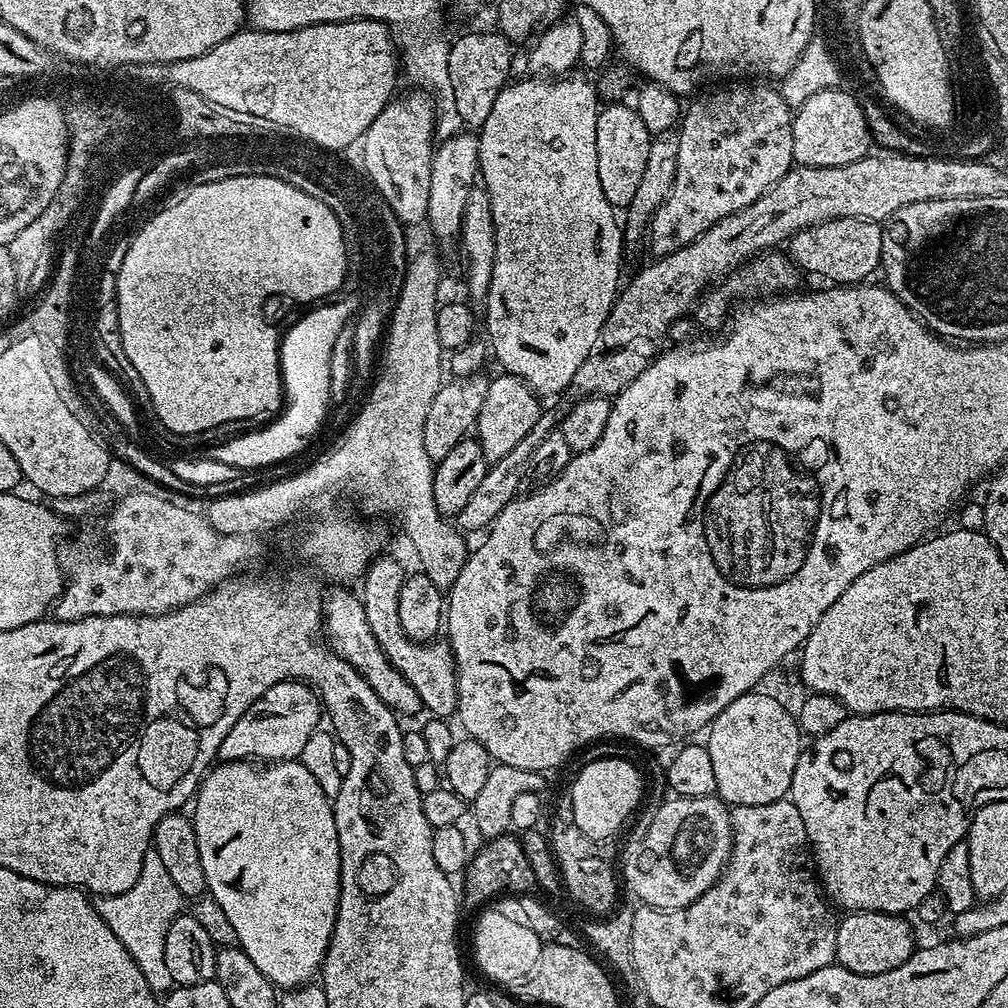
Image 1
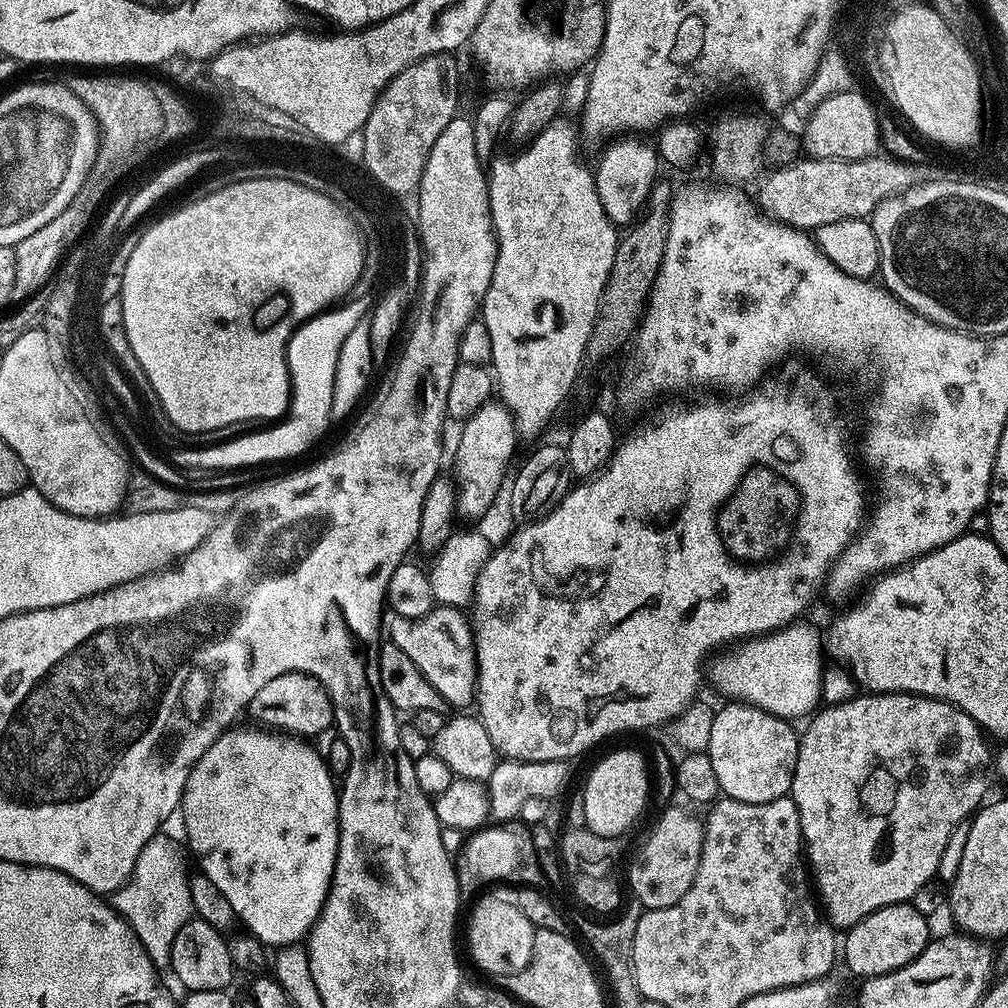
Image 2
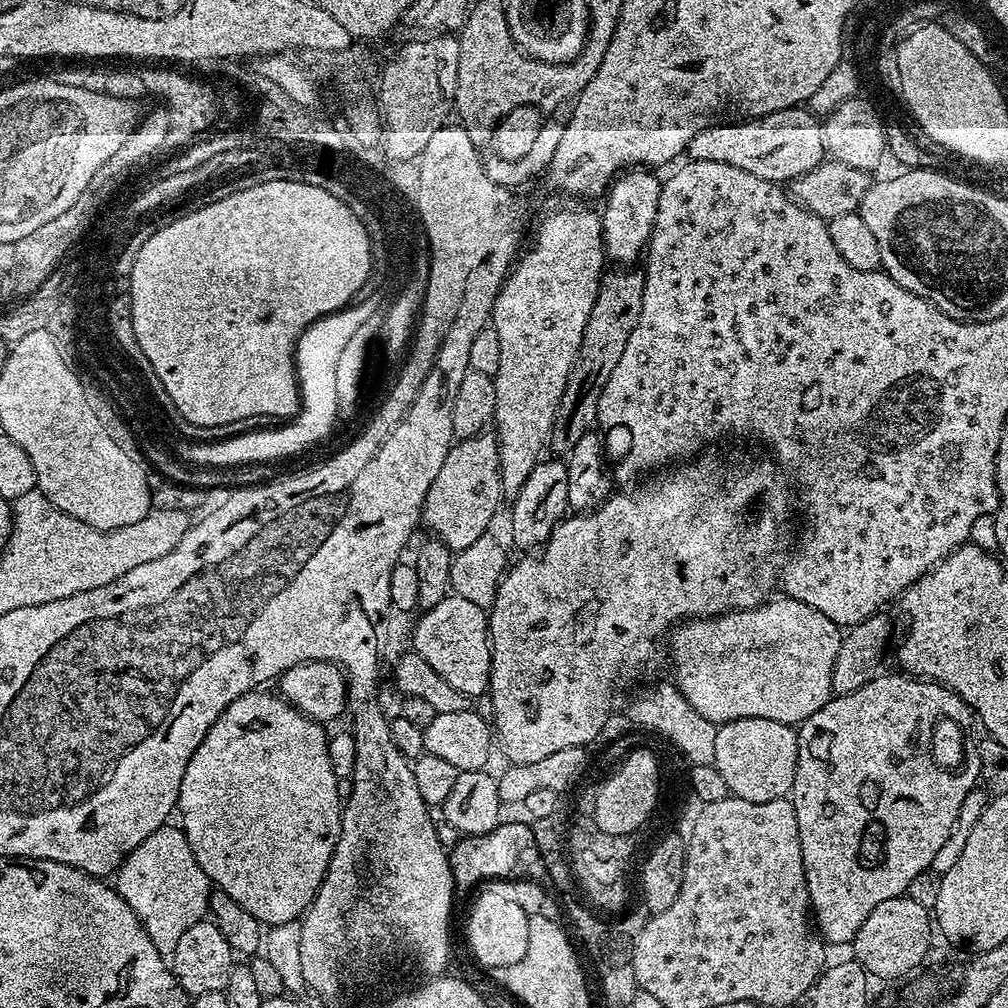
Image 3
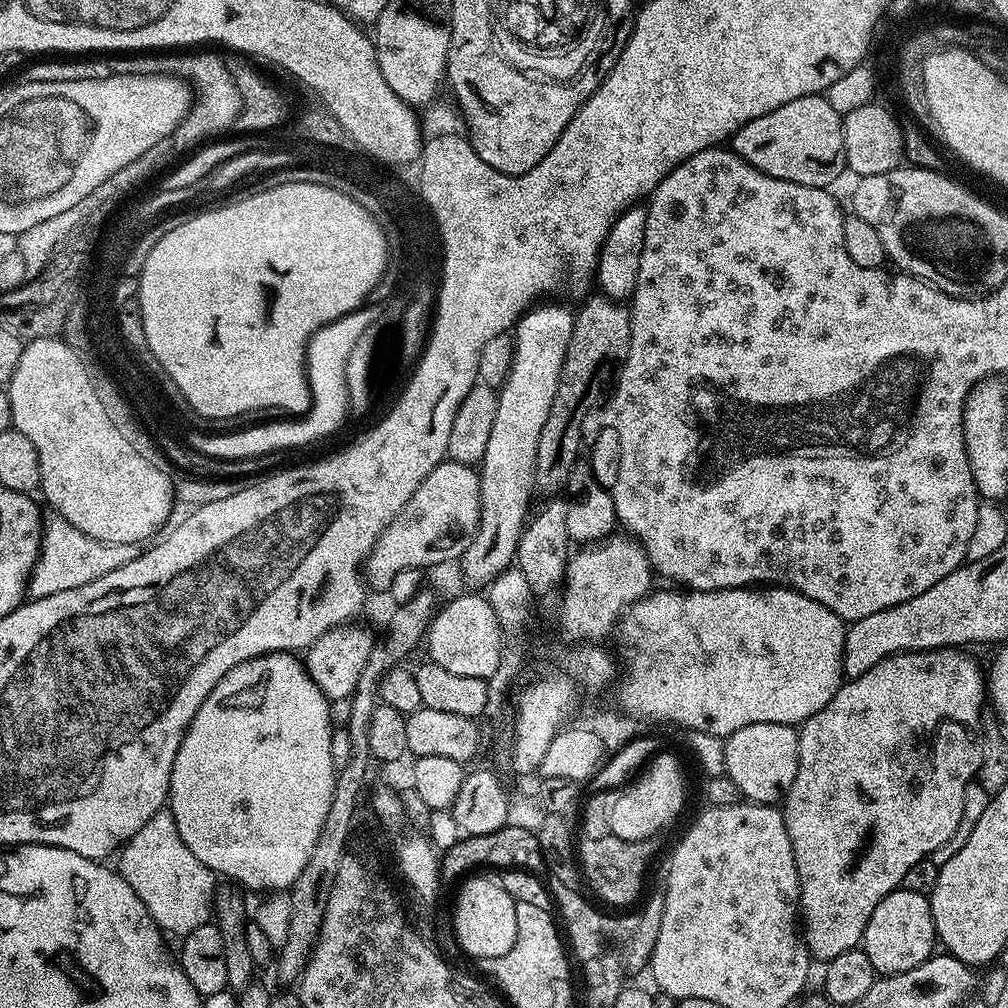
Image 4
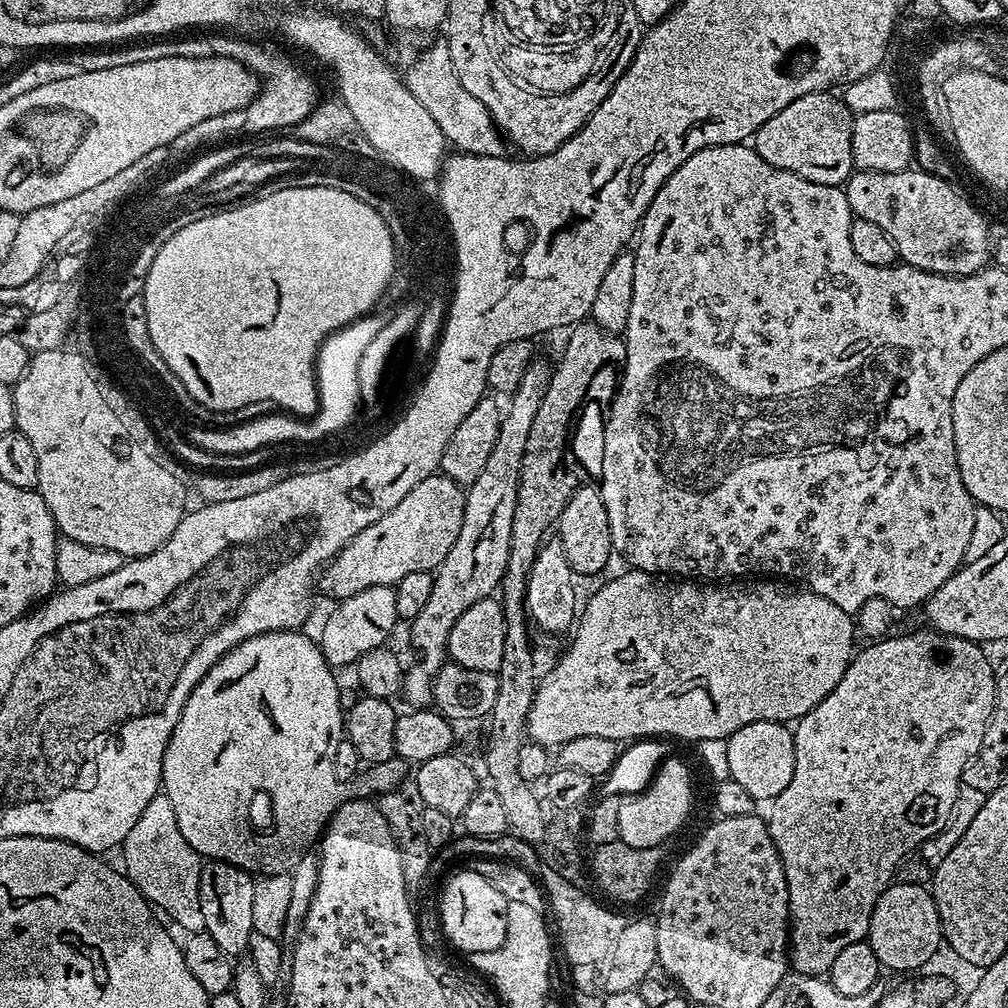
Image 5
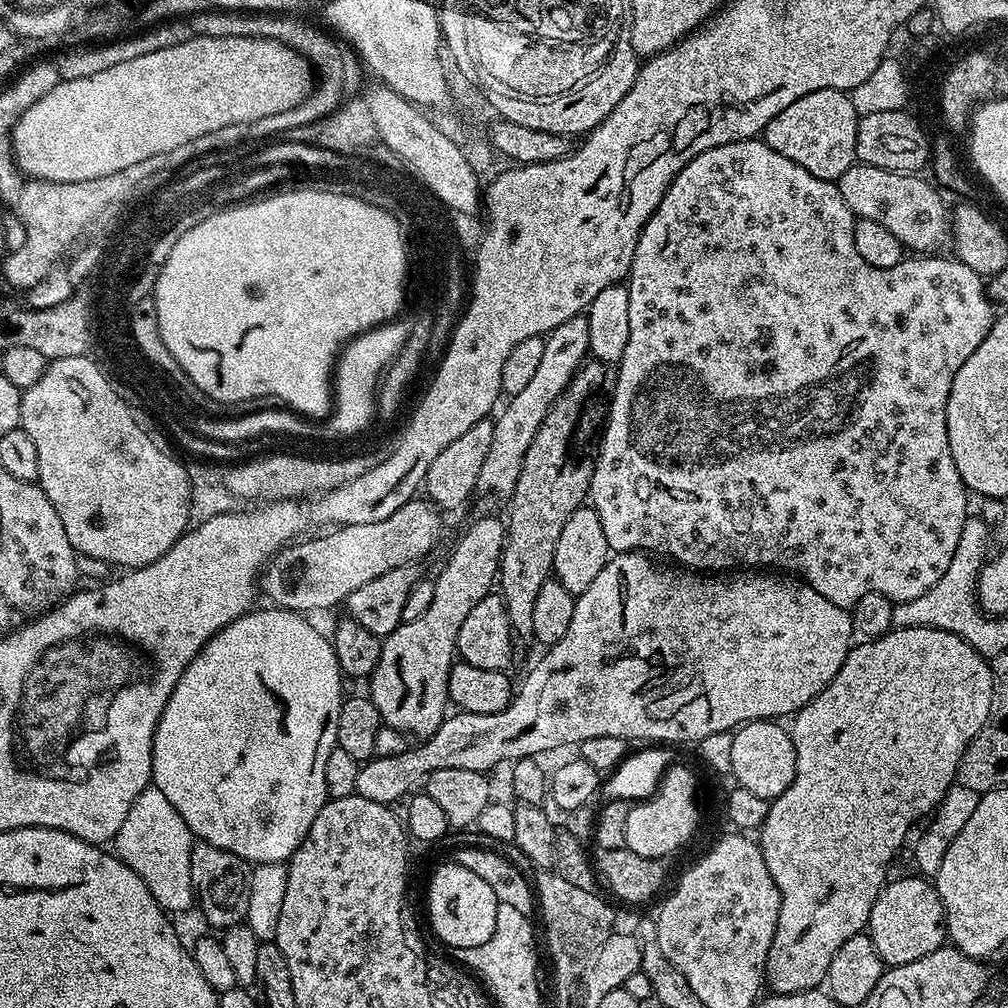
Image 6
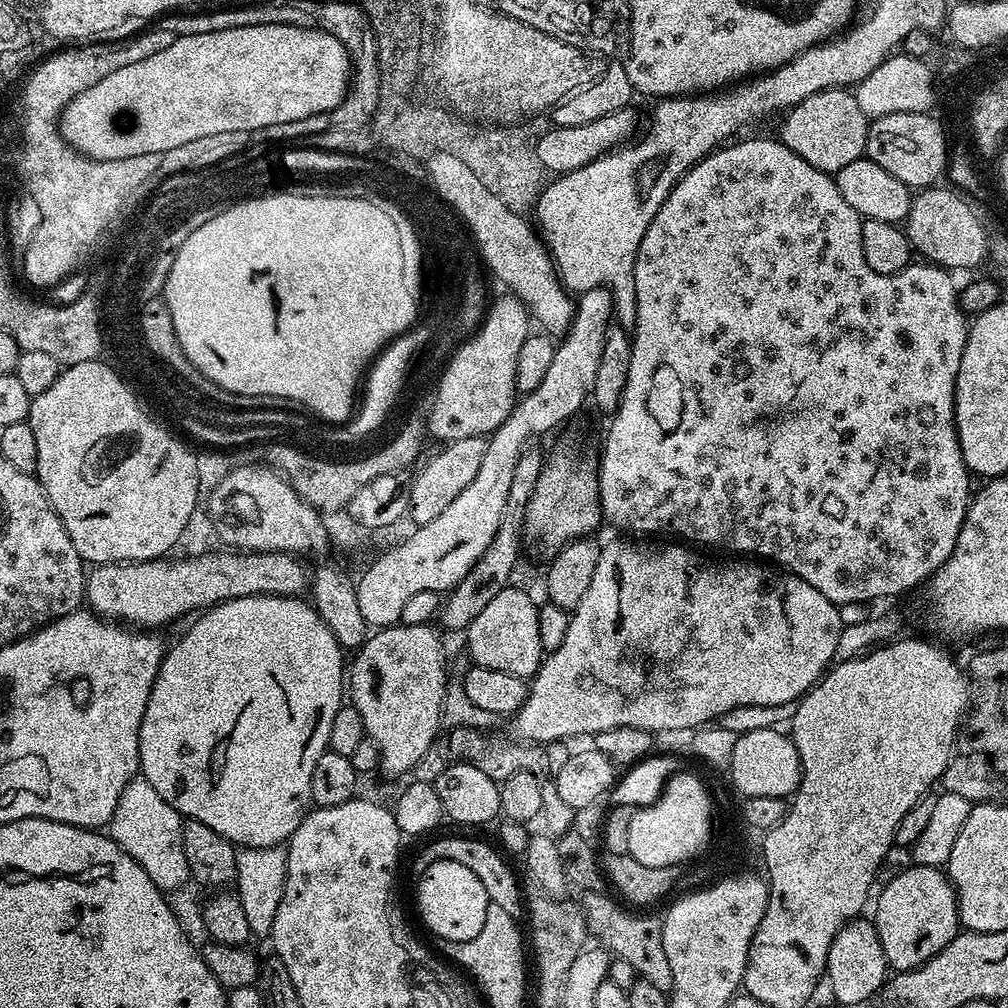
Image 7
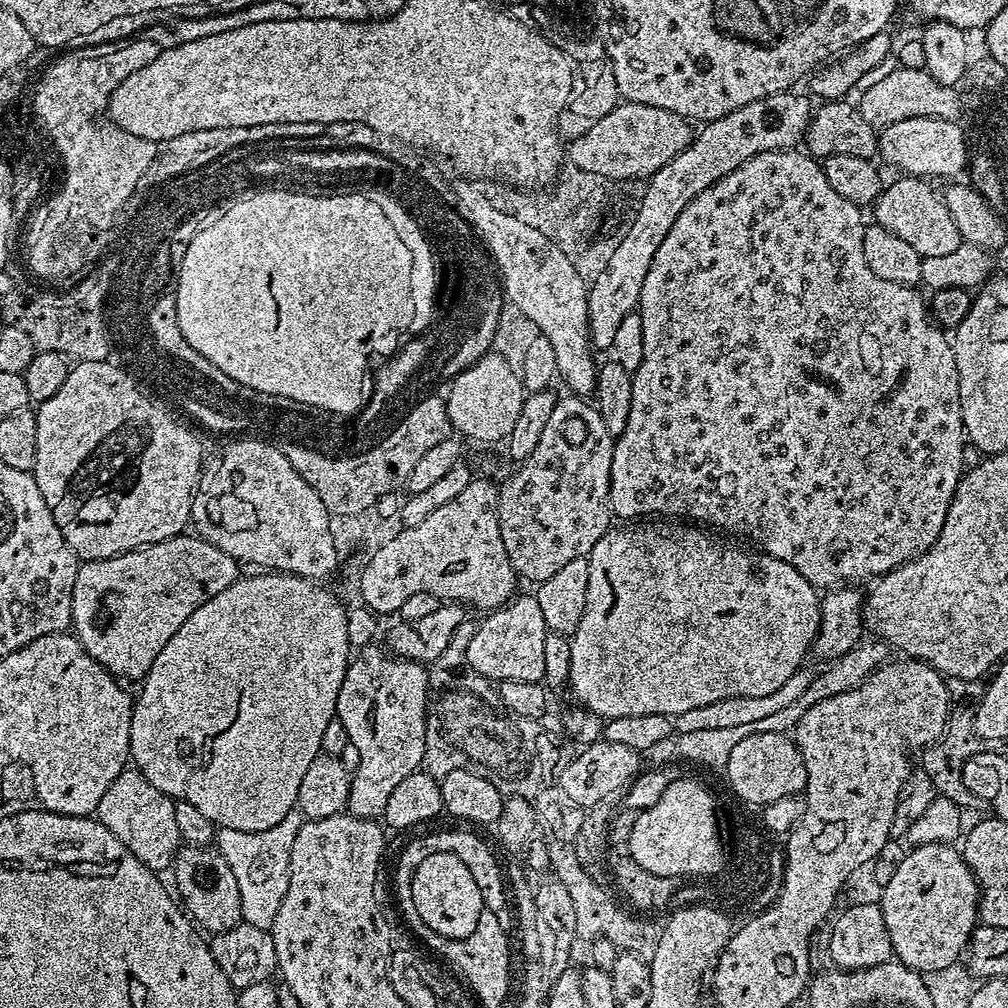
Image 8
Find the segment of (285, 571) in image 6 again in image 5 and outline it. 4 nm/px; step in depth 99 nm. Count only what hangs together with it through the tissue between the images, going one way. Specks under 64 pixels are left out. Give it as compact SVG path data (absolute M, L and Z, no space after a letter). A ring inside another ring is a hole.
M443 474L427 476L390 514L382 514L378 522L366 526L344 549L329 560L326 567L319 573L318 588L328 596L333 596L333 601L339 602L366 590L370 586L395 586L406 574L414 574L414 570L432 572L450 554L450 546L454 546L458 538L458 530L462 530L462 514L464 513L464 498L466 492L461 485L455 484L452 479Z

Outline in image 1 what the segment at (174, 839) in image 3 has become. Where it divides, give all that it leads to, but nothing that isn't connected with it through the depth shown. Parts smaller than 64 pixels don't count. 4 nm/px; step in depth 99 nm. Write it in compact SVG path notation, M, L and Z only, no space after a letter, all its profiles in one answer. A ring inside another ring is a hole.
M149 850L142 862L142 874L138 874L138 882L134 882L134 886L130 886L130 890L117 896L96 896L94 903L102 922L106 922L106 926L110 926L110 930L114 930L118 942L122 942L122 946L126 946L126 950L134 958L134 962L138 962L138 968L142 970L150 990L157 994L171 992L174 985L170 978L170 970L166 970L166 930L170 930L174 918L181 915L182 897L178 886L174 886L174 882L170 878L170 870L166 870L164 859L154 850Z

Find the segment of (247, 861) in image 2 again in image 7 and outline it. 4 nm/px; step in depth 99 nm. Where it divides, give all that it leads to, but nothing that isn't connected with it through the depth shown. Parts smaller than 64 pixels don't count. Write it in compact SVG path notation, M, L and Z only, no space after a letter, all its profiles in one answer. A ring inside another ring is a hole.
M239 596L224 600L221 604L213 604L193 620L196 621L185 630L184 637L165 651L156 681L150 690L150 702L146 706L146 714L142 714L142 726L138 734L139 775L150 782L150 786L154 786L154 790L158 790L158 794L162 794L162 798L166 798L166 802L170 802L170 806L174 806L181 817L210 826L235 846L265 848L283 845L313 807L310 778L314 778L314 766L318 758L329 751L330 726L334 722L334 714L338 714L342 706L340 695L346 692L345 649L341 648L334 634L330 634L315 607L307 599L294 596Z

